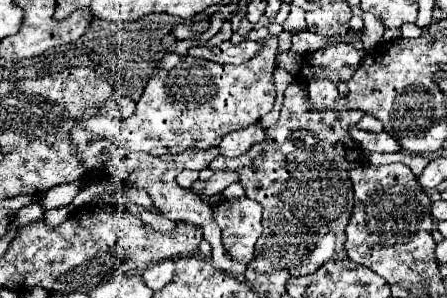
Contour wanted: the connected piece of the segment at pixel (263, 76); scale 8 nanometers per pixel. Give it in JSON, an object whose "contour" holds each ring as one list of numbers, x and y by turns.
{"contour":[[267,27,253,29,248,37,259,37,265,42,263,50,249,62,239,66,221,66,203,58,177,56,167,52,161,60,159,72,151,78,137,102,137,110,127,120,93,118,83,124,87,130,95,130,107,140,127,150,161,154,181,154,189,148,207,150,217,146,229,132,257,124,263,114,273,110,275,102,275,54,277,38,271,38]]}

